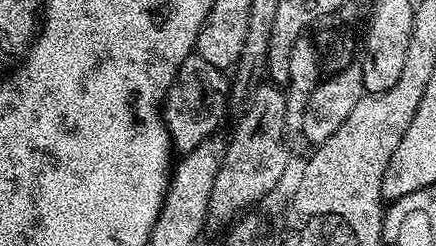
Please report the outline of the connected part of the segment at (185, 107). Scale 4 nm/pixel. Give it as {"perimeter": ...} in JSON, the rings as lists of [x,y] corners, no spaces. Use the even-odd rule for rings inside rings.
{"perimeter":[[[192,54],[182,64],[163,103],[163,120],[170,135],[171,145],[185,154],[200,142],[215,135],[230,100],[230,82],[219,68]]]}

